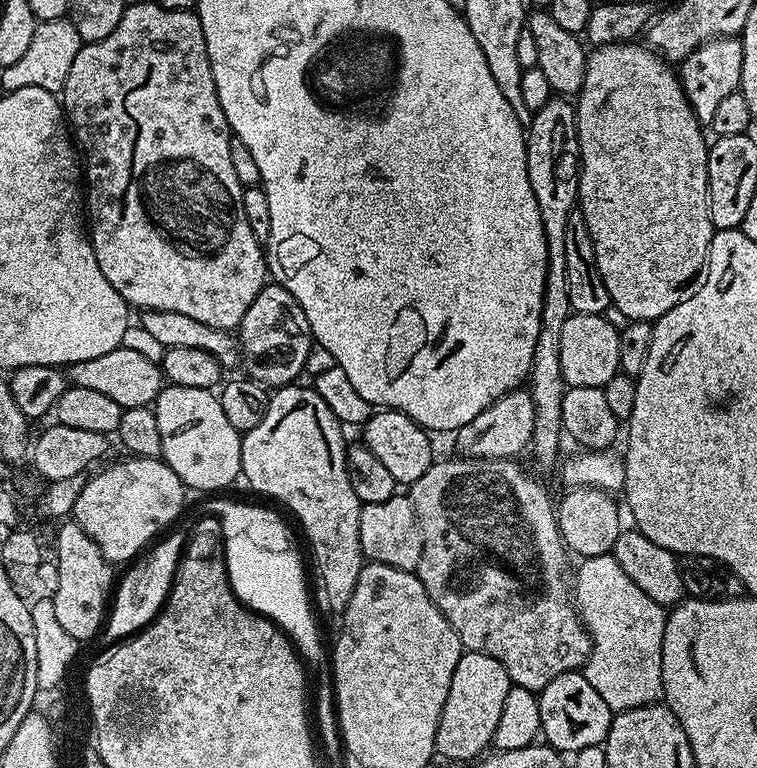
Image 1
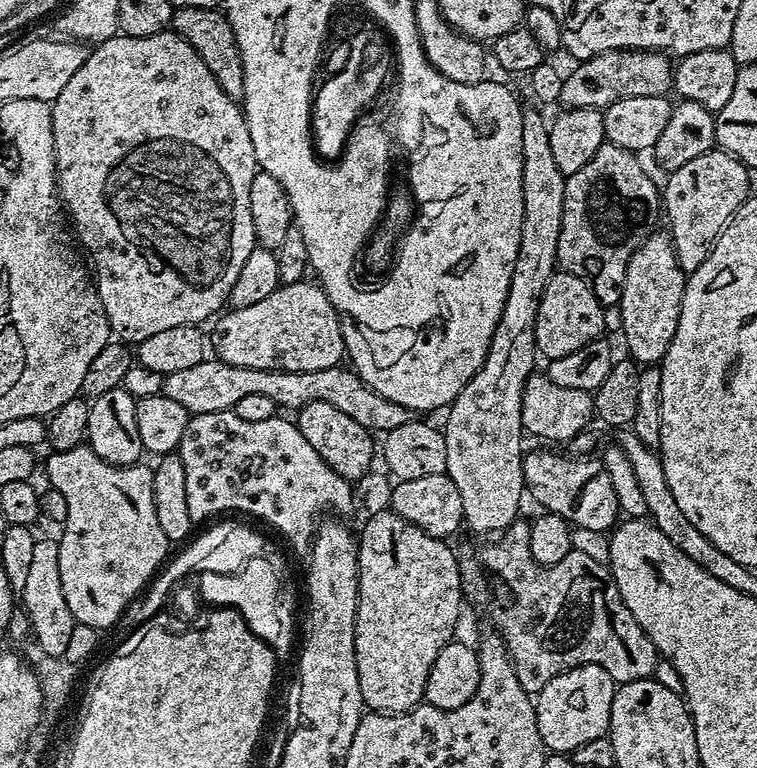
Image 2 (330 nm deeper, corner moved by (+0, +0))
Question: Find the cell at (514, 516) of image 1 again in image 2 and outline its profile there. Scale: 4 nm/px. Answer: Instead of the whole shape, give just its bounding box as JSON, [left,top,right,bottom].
[459,518,658,694]

